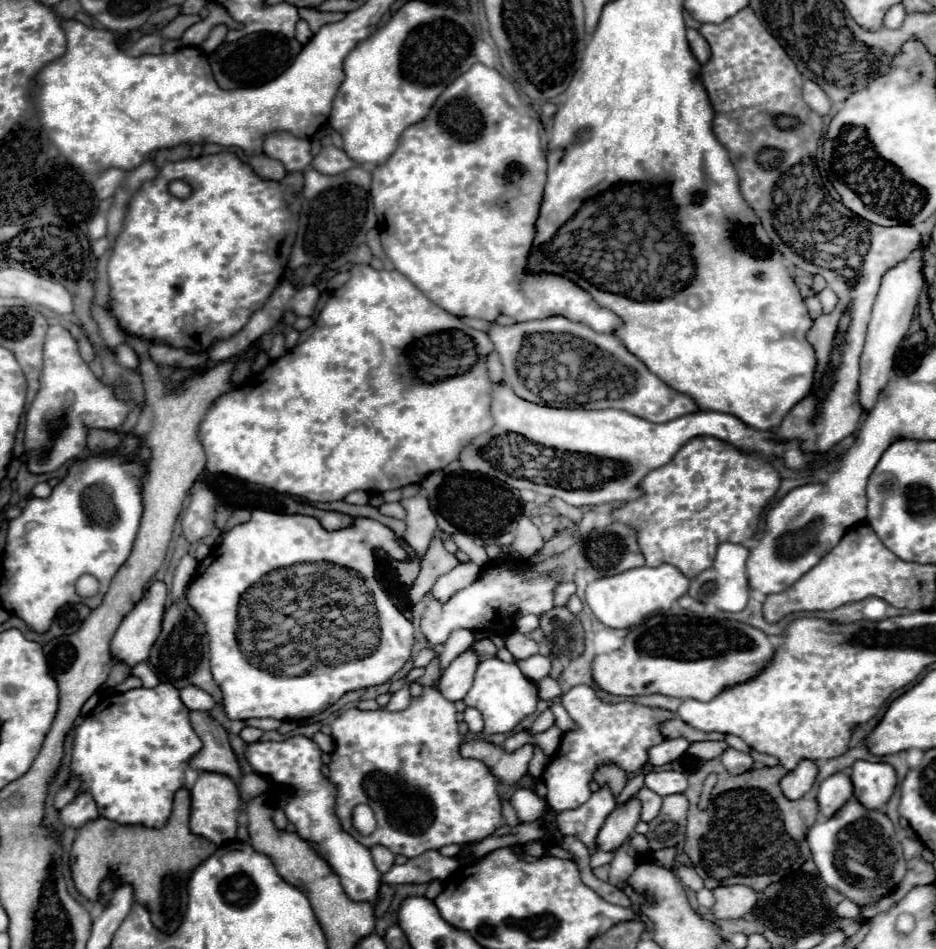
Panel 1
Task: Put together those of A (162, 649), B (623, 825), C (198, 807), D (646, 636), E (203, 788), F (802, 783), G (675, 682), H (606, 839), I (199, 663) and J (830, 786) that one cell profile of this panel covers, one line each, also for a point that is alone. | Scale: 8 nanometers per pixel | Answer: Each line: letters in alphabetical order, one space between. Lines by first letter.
A I
B H
C E
D G
F
J

